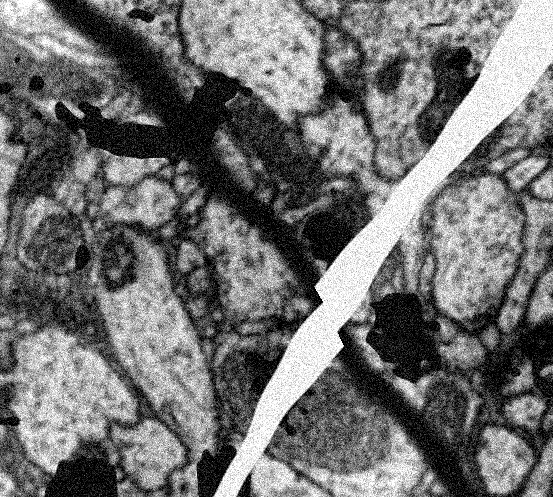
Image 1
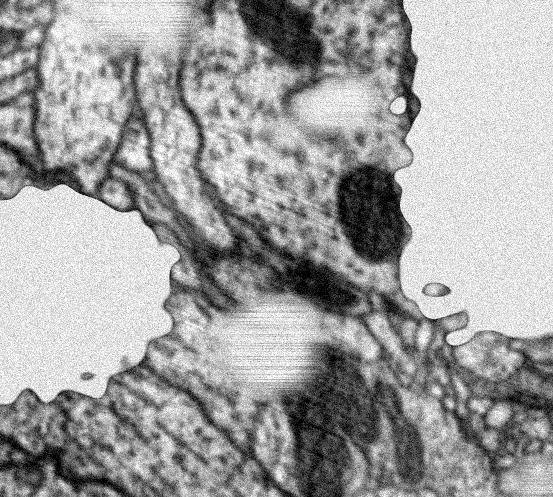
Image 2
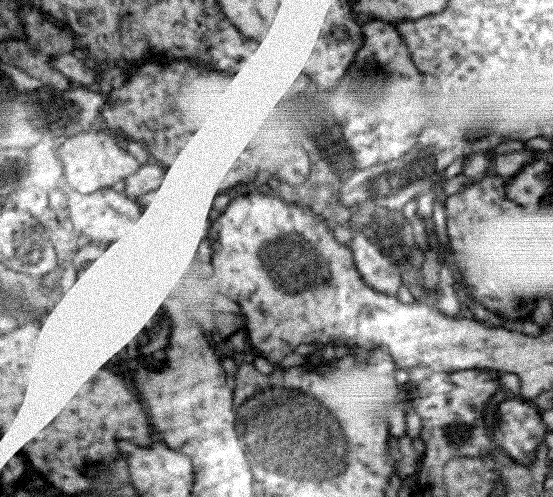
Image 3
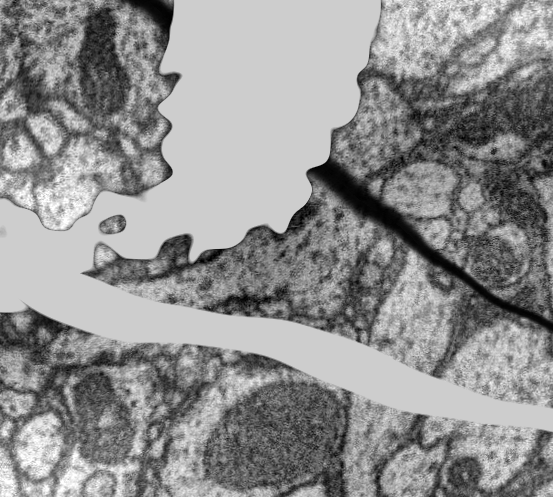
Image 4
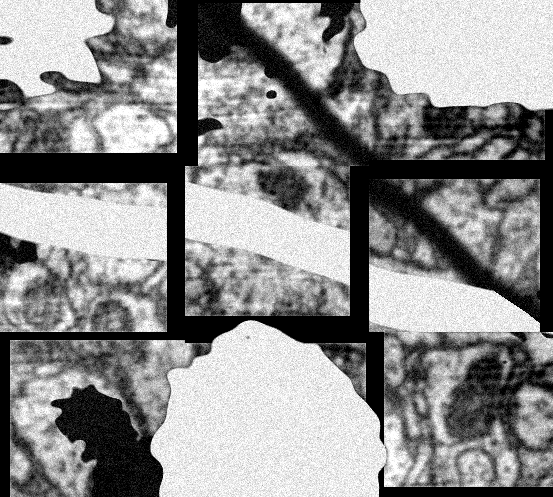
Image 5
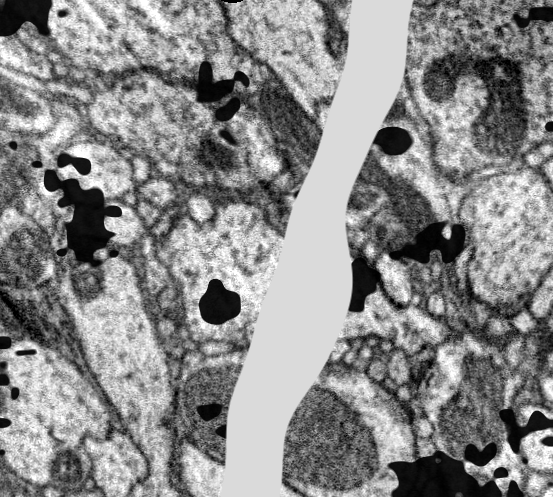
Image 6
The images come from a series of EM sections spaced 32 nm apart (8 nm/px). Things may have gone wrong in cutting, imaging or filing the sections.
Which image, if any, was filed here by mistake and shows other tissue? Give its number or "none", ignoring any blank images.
2

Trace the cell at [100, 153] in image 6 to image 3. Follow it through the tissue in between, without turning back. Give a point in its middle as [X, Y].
[92, 160]

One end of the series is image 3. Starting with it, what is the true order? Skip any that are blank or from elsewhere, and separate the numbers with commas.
3, 5, 4, 1, 6

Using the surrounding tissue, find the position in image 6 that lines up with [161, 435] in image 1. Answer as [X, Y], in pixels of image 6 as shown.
[125, 446]

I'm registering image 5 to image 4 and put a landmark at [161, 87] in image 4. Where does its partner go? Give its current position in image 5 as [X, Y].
[386, 113]

